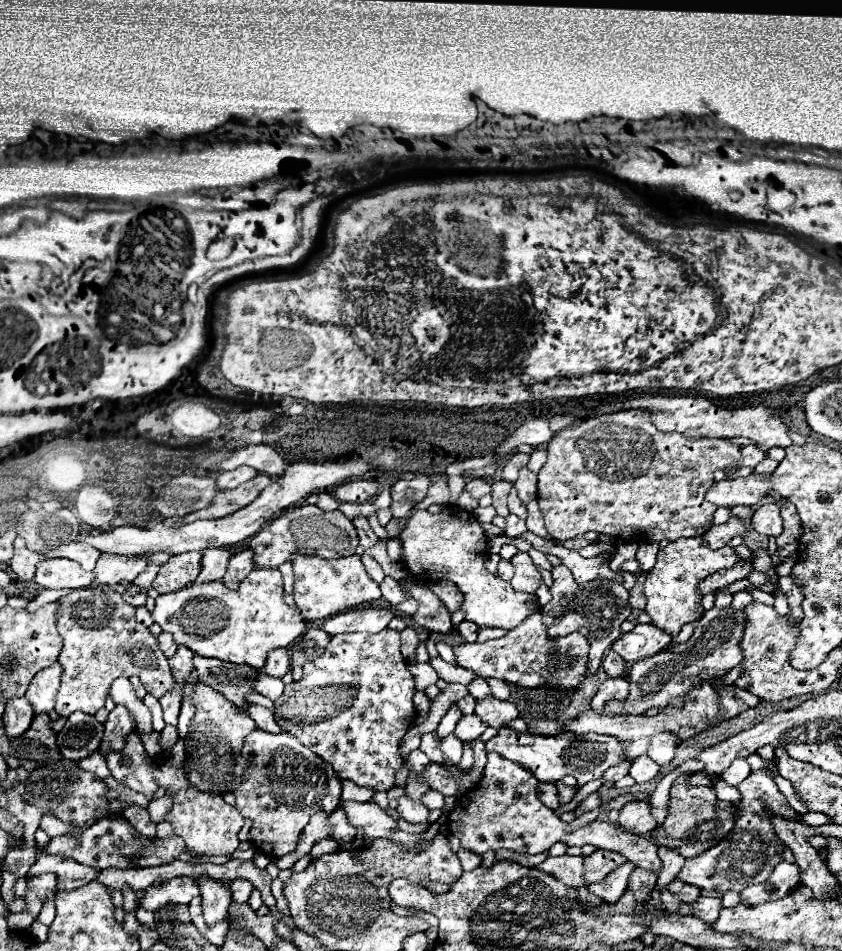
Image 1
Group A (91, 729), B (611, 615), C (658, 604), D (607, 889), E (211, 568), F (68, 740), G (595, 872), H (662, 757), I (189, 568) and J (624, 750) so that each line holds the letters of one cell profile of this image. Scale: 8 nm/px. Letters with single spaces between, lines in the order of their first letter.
A F
B
C
D
E
G
H
I
J

